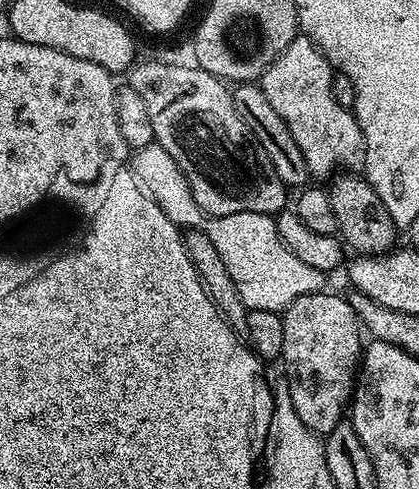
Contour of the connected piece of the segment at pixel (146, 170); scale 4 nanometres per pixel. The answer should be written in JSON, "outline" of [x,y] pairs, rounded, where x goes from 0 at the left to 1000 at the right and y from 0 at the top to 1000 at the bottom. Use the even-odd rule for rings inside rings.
{"outline":[[[372,288],[315,311],[313,348],[413,456],[434,468],[484,466],[513,509],[523,509],[523,526],[532,526],[532,542],[542,542],[542,558],[551,558],[551,575],[561,575],[561,591],[570,591],[570,607],[580,607],[597,636],[637,632],[678,640],[714,607],[778,593],[778,556],[742,550],[742,542],[714,534],[714,526],[675,501],[654,442],[561,436],[492,446],[475,419],[465,419],[465,403],[456,403],[456,387],[427,337],[418,337],[418,321],[408,321],[408,313],[399,313],[399,305],[382,301]]]}

